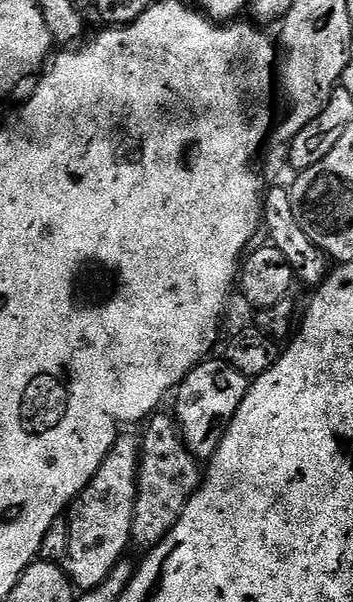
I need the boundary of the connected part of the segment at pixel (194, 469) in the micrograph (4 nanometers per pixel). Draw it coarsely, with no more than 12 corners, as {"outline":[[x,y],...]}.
{"outline":[[177,418],[140,441],[132,539],[156,546],[204,474]]}

